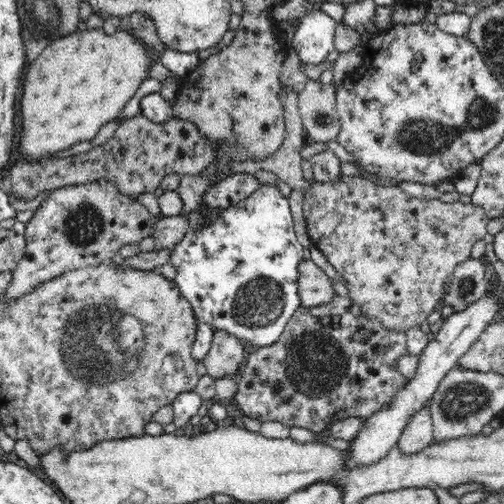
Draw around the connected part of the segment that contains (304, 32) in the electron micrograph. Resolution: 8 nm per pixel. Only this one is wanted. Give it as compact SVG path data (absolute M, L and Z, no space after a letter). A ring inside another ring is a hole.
M310 12L296 27L292 50L302 65L318 65L335 50L334 36L338 23L324 12Z

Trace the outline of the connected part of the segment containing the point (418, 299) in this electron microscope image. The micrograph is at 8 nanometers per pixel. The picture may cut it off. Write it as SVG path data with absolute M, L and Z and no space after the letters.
M343 174L334 182L314 182L303 196L303 215L305 223L307 224L308 236L310 237L310 240L312 240L312 244L320 250L328 262L334 267L337 274L342 277L342 282L348 289L348 298L352 299L352 302L360 307L360 311L362 311L362 315L364 315L366 319L374 319L374 321L382 323L384 329L396 333L406 333L407 330L410 330L411 328L420 328L423 324L426 324L428 316L438 310L436 304L442 301L443 296L446 294L444 293L444 285L448 284L450 276L455 268L461 262L471 258L472 247L478 240L484 239L487 234L486 224L488 224L488 221L490 220L486 211L472 202L444 202L434 198L422 200L406 195L397 183L384 186L372 183L361 175L346 176Z

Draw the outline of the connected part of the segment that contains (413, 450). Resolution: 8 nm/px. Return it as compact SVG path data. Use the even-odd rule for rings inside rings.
M428 398L420 410L416 410L402 434L400 434L397 447L402 453L417 454L420 450L424 450L433 441L433 420L431 415L431 398Z

